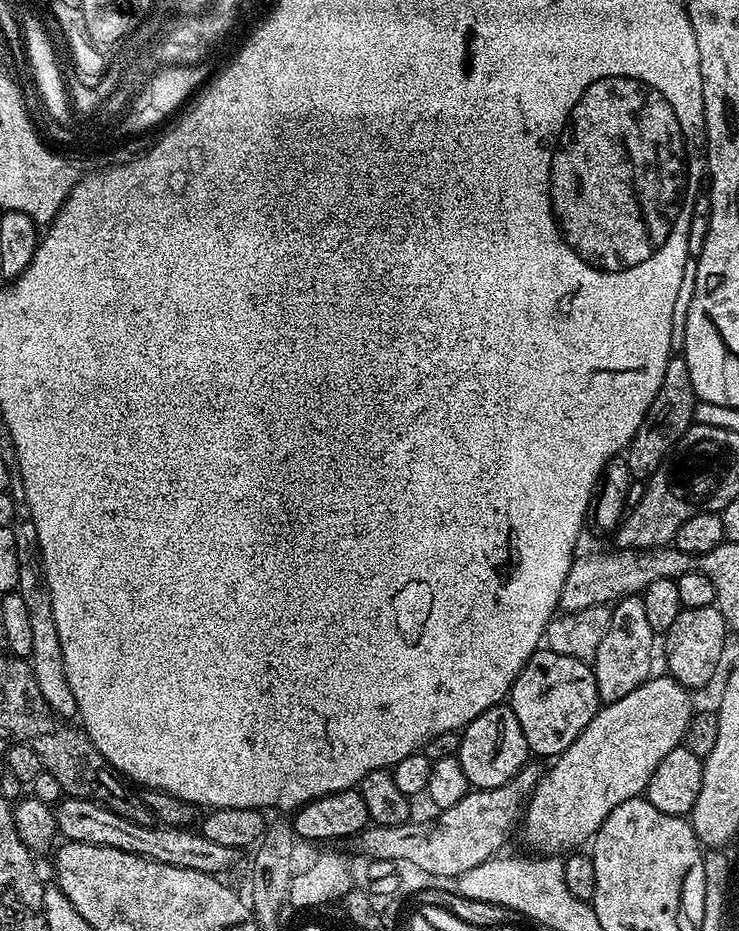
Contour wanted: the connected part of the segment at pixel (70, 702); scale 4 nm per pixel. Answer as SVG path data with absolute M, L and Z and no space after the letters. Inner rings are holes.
M17 495L14 502L14 518L8 527L14 534L14 542L17 543L19 574L17 591L26 605L26 610L29 611L30 630L33 631L33 645L28 660L32 665L32 673L35 674L39 693L46 698L53 715L70 720L78 714L77 702L74 701L70 684L66 681L65 662L58 637L58 626L54 621L53 602L50 600L48 583L44 577L44 565L41 562L41 552L38 546L38 530L36 530L33 514L24 496Z

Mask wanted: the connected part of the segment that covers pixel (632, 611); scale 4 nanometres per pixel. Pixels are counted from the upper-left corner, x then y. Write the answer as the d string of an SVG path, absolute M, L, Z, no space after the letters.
M634 595L615 601L606 638L602 638L602 643L598 645L598 654L592 664L598 694L604 704L613 704L618 702L618 698L626 698L630 690L634 690L653 675L652 639L654 633L650 621L646 619L643 599L639 595Z

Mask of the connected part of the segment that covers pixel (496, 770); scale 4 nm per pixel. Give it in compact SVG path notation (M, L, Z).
M501 702L478 714L478 718L463 728L460 738L458 759L462 770L466 770L466 778L473 789L500 787L510 782L529 763L526 734L522 734L522 726L507 703Z

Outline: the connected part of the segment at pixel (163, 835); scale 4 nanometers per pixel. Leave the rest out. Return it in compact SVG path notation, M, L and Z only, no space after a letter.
M69 796L55 805L56 831L65 841L73 840L94 846L110 846L114 850L126 850L126 854L138 854L147 860L162 862L166 866L182 866L182 870L198 870L202 874L224 874L227 868L236 864L237 849L230 846L218 846L210 838L201 836L192 828L165 828L155 823L139 824L114 814L114 810L94 800Z

